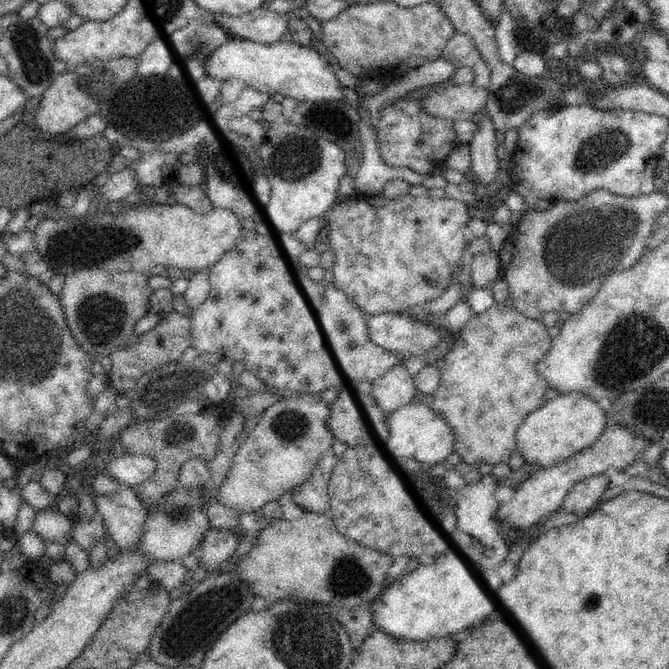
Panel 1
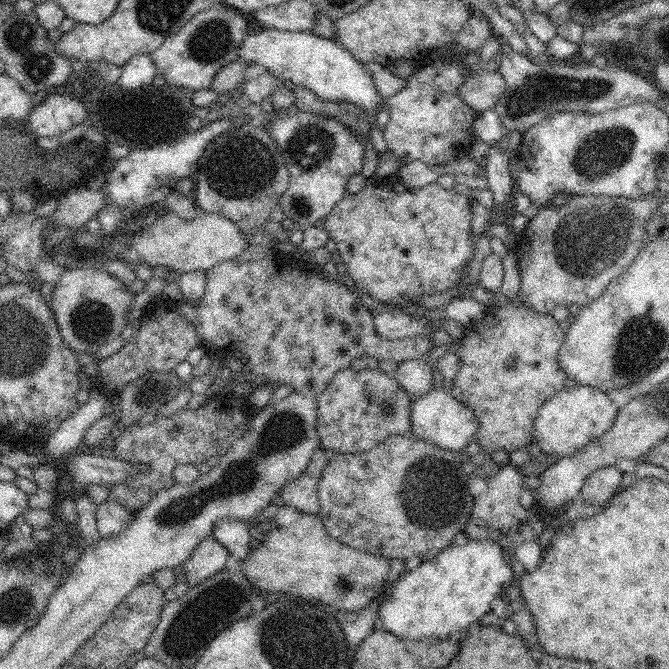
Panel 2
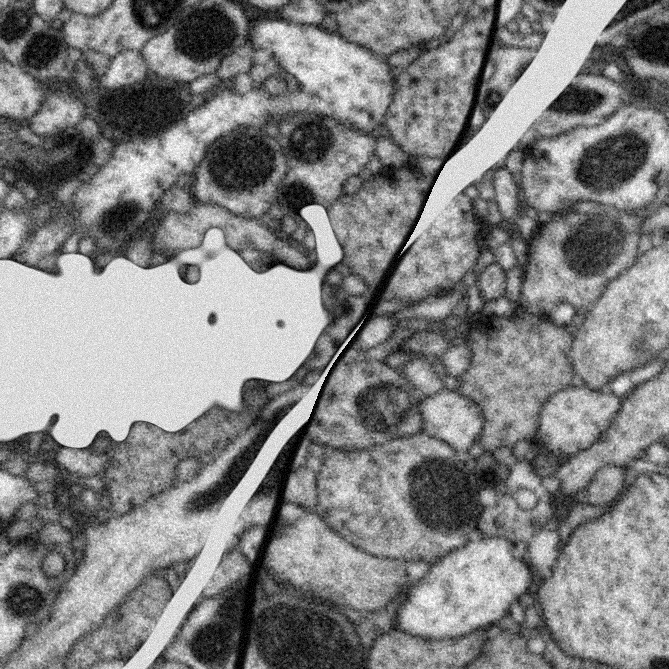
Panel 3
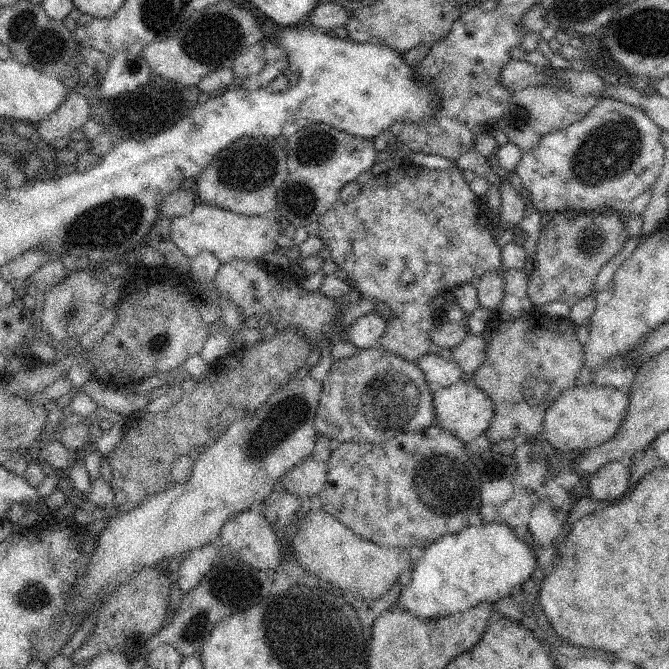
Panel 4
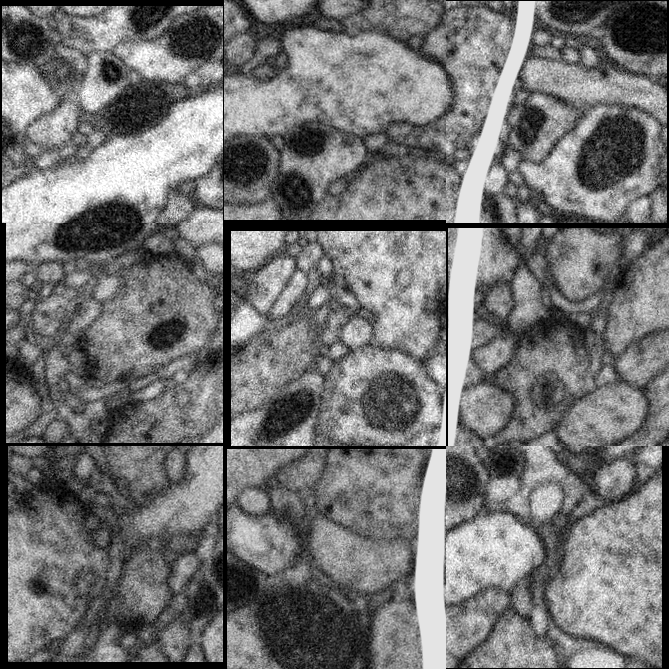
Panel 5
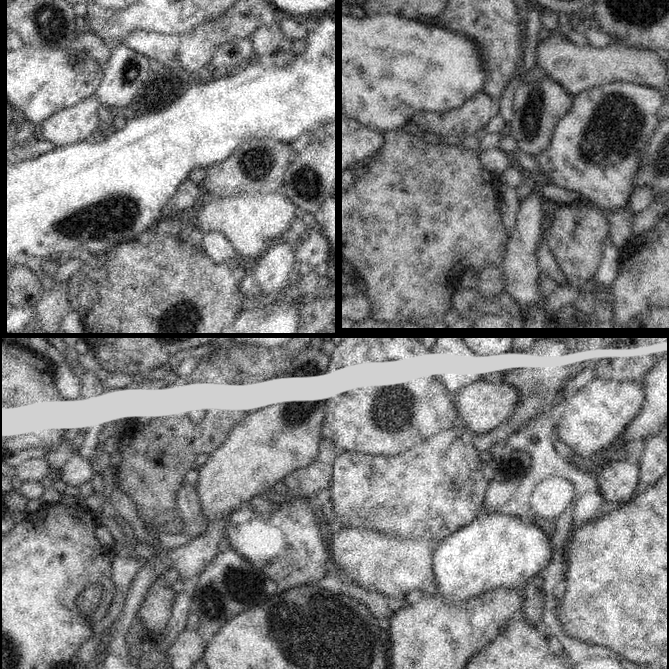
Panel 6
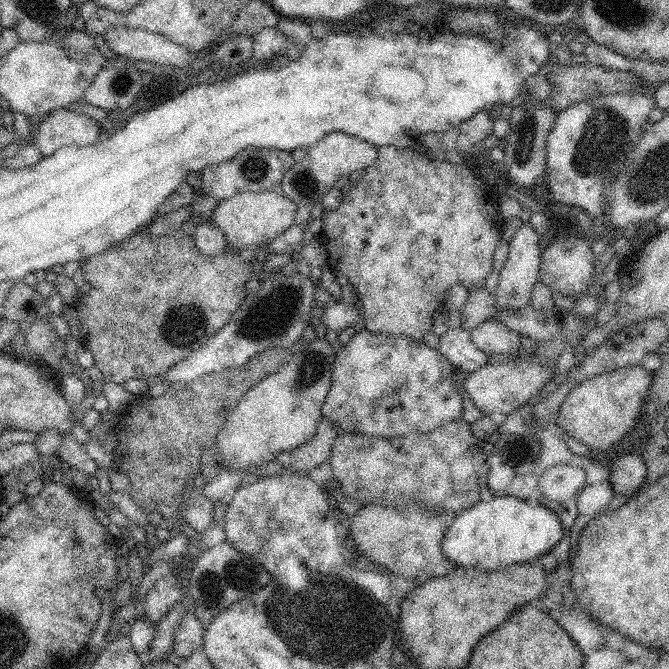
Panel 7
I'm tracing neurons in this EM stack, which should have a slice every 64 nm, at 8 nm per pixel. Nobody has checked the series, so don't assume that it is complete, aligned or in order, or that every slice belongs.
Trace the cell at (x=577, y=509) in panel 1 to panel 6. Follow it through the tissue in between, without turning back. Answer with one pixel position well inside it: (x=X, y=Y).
(x=618, y=483)

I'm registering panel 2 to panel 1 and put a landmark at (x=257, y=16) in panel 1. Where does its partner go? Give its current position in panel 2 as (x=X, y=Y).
(x=269, y=8)

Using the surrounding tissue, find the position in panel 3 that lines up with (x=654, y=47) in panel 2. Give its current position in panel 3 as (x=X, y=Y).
(x=664, y=57)

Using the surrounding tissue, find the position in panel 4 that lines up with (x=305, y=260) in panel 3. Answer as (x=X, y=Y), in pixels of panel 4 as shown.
(x=304, y=264)

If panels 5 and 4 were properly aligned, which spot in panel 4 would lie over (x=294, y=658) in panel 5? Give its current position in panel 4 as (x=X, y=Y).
(x=302, y=657)

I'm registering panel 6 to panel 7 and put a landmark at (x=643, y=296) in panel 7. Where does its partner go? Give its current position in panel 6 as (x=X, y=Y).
(x=650, y=282)

